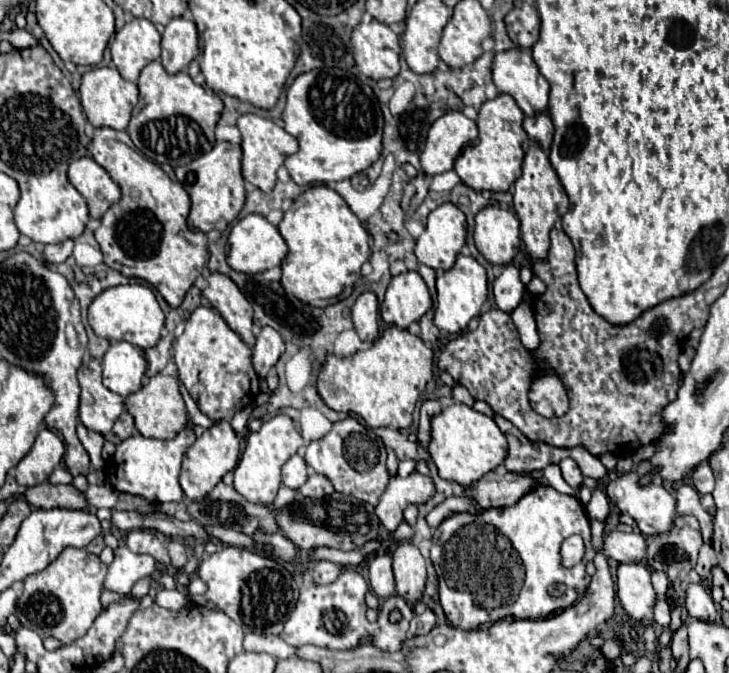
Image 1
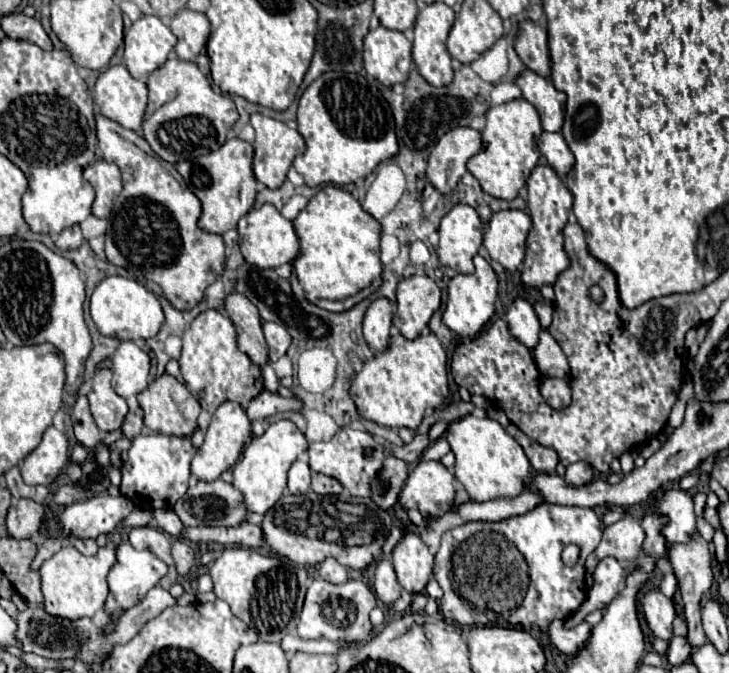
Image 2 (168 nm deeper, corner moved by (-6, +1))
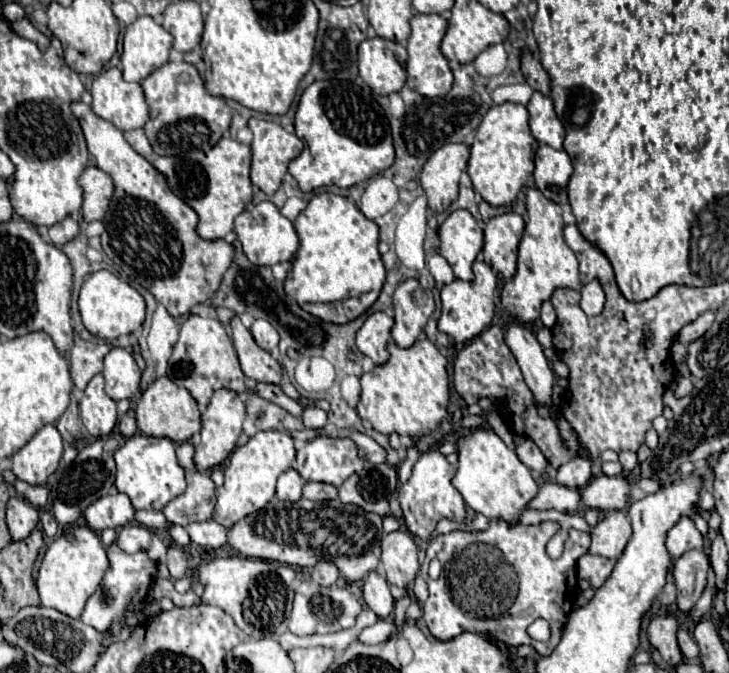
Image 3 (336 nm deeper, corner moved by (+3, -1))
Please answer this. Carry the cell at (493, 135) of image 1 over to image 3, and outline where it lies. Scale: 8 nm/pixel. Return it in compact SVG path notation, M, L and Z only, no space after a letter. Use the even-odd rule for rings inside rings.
M502 103L494 105L482 119L474 143L470 147L468 175L474 183L474 191L494 207L510 205L526 185L534 171L534 137L528 127L528 111L524 105Z

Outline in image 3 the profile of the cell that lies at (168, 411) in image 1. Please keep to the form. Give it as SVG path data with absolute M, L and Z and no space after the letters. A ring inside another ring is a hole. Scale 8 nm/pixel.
M168 377L156 379L142 393L142 397L140 397L138 405L136 405L136 421L138 421L138 427L140 427L140 431L144 435L166 437L166 439L172 439L174 443L184 443L194 433L198 433L202 429L200 411L198 411L198 405L194 401L194 397L190 395L190 391L186 391L184 387L178 387Z

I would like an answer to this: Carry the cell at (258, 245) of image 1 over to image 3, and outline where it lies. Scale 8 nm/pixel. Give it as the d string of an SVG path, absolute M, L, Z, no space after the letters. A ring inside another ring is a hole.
M262 201L258 205L250 205L246 211L242 211L236 217L234 225L236 225L234 231L242 243L244 253L254 265L284 263L284 261L290 261L294 257L294 253L298 251L300 241L298 241L294 223L290 219L286 219L272 201Z

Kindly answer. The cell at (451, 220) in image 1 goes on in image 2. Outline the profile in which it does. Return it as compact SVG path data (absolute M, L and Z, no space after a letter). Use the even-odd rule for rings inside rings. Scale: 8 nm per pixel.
M457 203L439 225L437 257L459 273L473 273L473 257L483 243L483 225L473 207Z

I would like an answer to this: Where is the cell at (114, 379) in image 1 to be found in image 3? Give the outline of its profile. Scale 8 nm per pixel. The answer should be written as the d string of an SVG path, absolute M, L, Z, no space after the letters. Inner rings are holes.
M112 347L112 351L104 357L104 371L106 379L106 393L114 399L130 399L140 391L140 369L134 361L134 357L122 349Z

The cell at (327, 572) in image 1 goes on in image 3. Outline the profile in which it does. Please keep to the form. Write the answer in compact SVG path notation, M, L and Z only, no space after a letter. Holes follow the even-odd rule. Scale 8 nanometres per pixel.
M318 561L316 565L314 565L314 569L312 569L312 581L316 581L318 585L324 585L324 587L328 587L328 585L334 585L336 583L336 579L338 579L338 567L334 567L334 563L330 563L330 561Z

